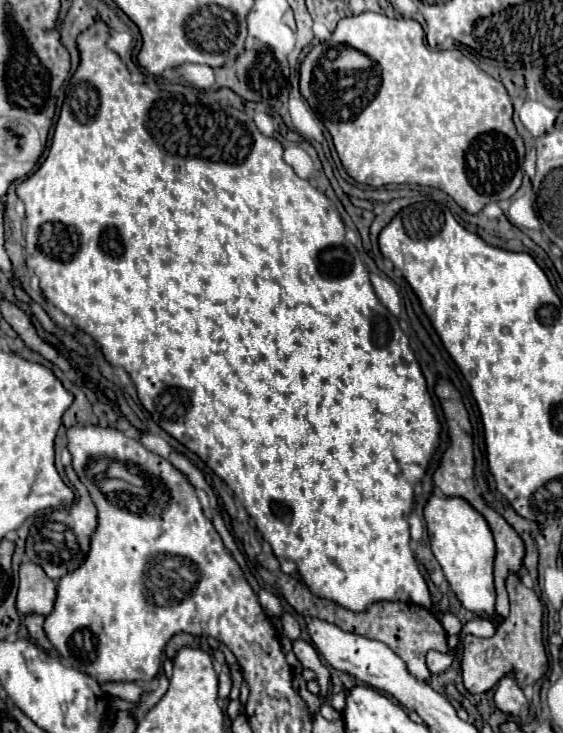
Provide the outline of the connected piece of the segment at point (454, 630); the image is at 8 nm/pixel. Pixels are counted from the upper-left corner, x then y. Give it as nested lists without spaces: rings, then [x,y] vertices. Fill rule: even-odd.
[[[445,612],[445,616],[441,618],[441,624],[443,624],[443,628],[445,628],[447,634],[459,634],[461,628],[463,628],[461,620],[455,614],[451,614],[451,612]]]

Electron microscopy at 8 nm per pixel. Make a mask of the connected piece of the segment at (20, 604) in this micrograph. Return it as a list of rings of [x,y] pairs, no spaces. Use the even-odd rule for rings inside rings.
[[[23,562],[19,568],[17,610],[21,614],[47,616],[55,604],[55,582],[45,576],[43,568],[33,562]]]

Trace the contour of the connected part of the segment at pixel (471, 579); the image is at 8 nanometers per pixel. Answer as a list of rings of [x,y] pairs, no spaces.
[[[431,492],[423,508],[423,518],[427,522],[431,550],[463,608],[477,614],[493,616],[495,614],[493,534],[485,518],[467,500],[457,496],[439,496],[435,492]]]

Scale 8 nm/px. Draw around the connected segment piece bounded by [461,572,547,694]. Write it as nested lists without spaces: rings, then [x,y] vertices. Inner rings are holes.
[[[517,574],[507,576],[507,590],[511,598],[511,614],[503,620],[497,628],[495,636],[491,638],[477,638],[467,634],[463,638],[463,658],[461,658],[461,676],[463,684],[471,694],[483,694],[491,690],[499,678],[507,672],[515,672],[517,682],[521,688],[531,686],[547,672],[547,654],[543,646],[543,606],[537,594],[523,586]]]

